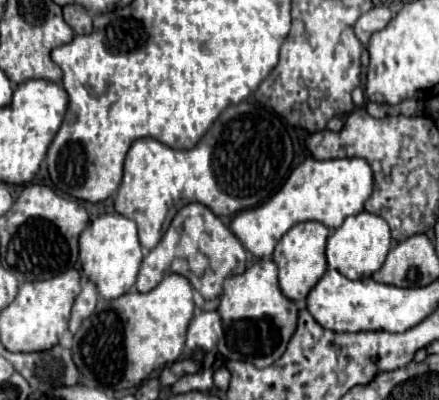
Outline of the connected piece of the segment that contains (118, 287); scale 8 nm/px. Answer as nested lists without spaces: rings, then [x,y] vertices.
[[[106,213],[94,219],[80,233],[80,263],[84,275],[94,281],[102,299],[116,299],[128,293],[134,283],[142,261],[142,247],[136,235],[136,223],[118,213]]]

